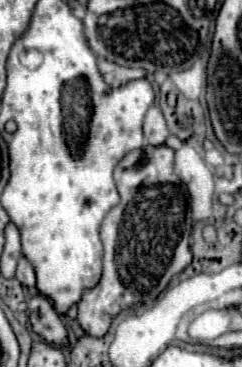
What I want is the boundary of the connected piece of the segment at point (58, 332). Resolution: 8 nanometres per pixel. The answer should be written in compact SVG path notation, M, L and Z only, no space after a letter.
M37 294L29 300L29 322L33 326L33 332L39 334L47 344L61 348L69 346L67 328L55 312L53 304L45 296Z

